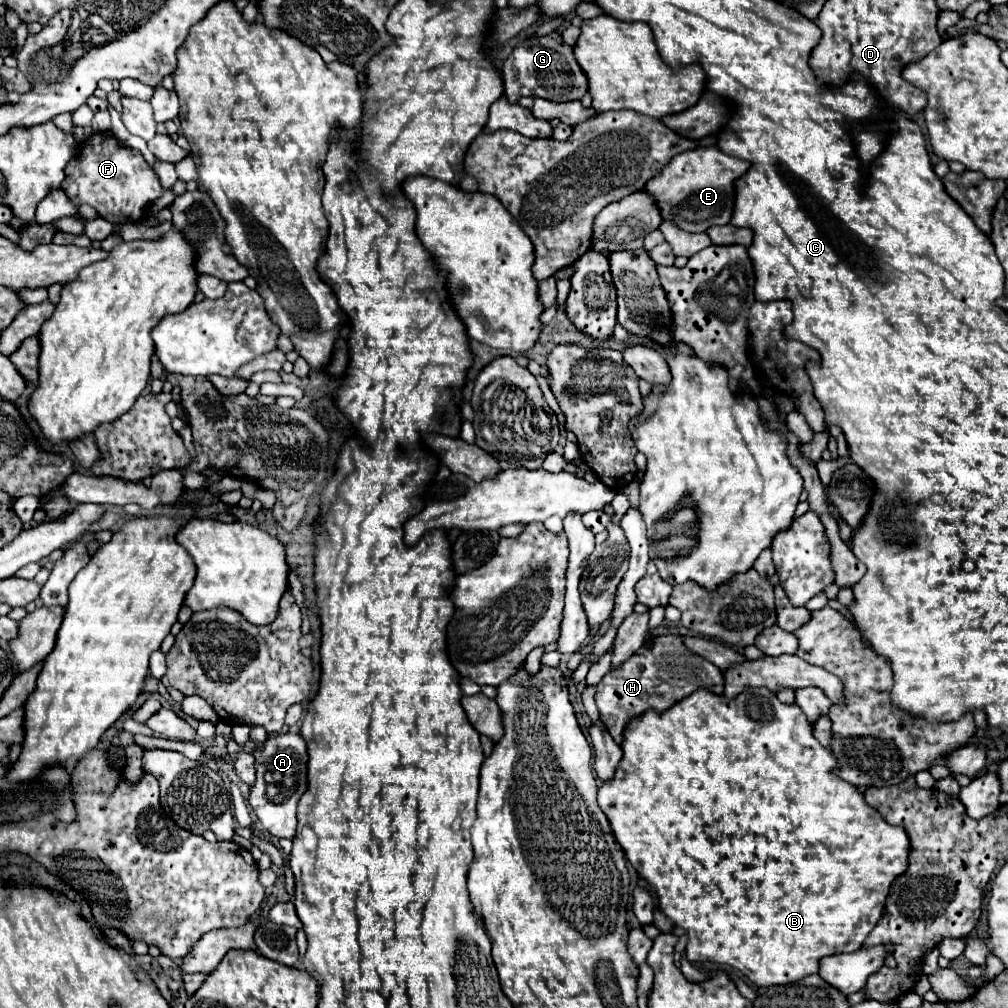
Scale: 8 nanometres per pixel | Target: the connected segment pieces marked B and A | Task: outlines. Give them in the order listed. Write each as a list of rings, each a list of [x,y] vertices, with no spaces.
[[[756,688],[744,690],[744,694],[734,700],[728,700],[726,696],[716,698],[716,694],[708,694],[708,690],[696,690],[684,698],[684,702],[678,702],[664,714],[652,714],[650,710],[644,714],[644,718],[640,718],[640,722],[632,722],[628,734],[624,734],[622,764],[616,770],[616,778],[600,786],[598,804],[610,820],[614,836],[624,848],[634,870],[656,890],[660,898],[660,910],[674,924],[686,930],[690,938],[686,958],[692,964],[728,964],[742,972],[756,986],[788,984],[816,974],[824,956],[862,948],[866,936],[882,918],[892,882],[908,870],[910,838],[906,830],[902,830],[902,826],[888,824],[878,810],[866,804],[864,794],[858,792],[856,786],[834,774],[838,768],[836,758],[814,738],[812,732],[814,726],[808,722],[808,718],[804,718],[796,704],[784,706],[770,690]]]
[[[278,734],[266,738],[260,748],[254,748],[256,756],[256,782],[250,788],[250,806],[258,816],[264,830],[276,838],[294,838],[296,830],[296,806],[306,788],[306,742],[300,734]]]

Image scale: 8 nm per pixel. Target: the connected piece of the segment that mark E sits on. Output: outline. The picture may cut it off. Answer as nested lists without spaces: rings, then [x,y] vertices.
[[[702,146],[678,154],[644,190],[658,200],[664,220],[674,220],[678,228],[688,232],[706,232],[710,226],[728,224],[732,220],[736,180],[744,176],[748,168],[750,162],[728,156],[718,146]]]

